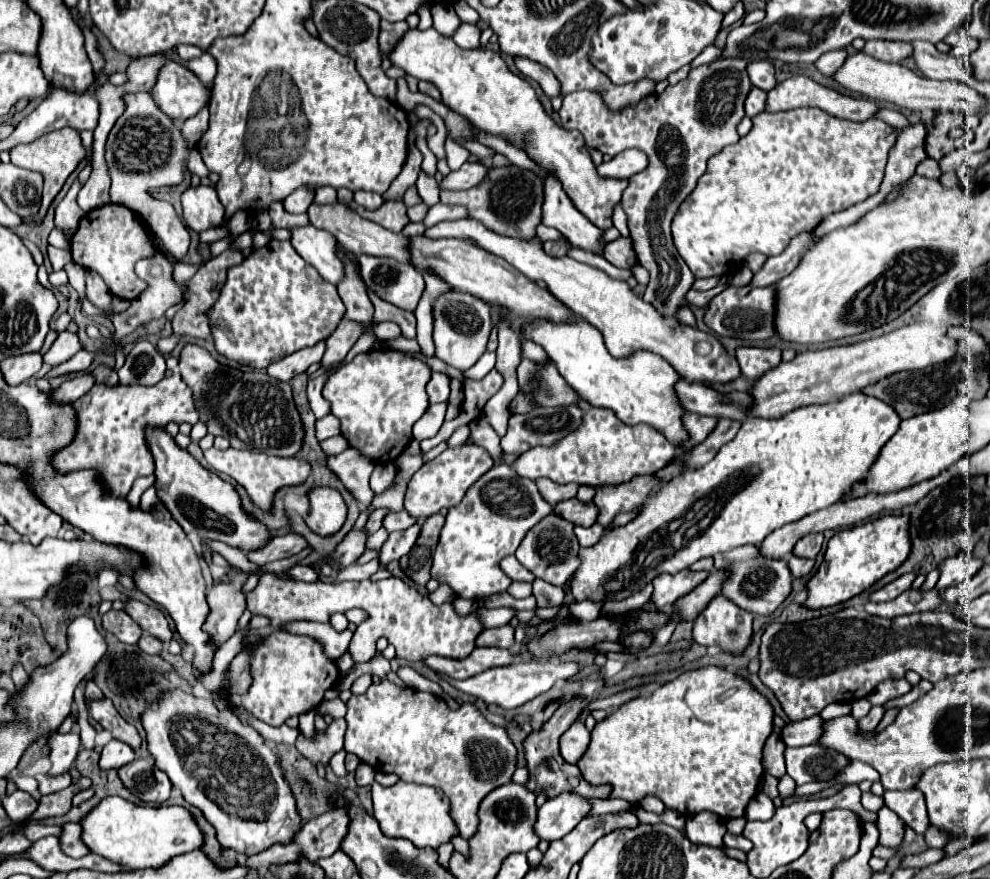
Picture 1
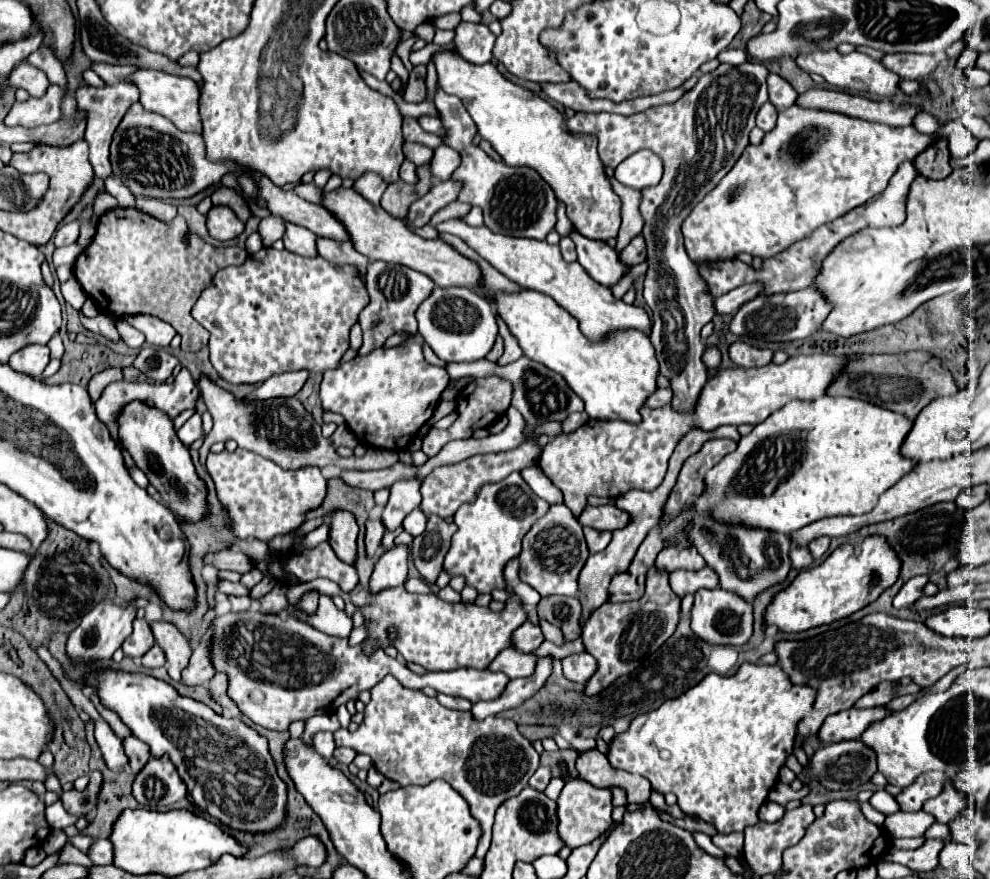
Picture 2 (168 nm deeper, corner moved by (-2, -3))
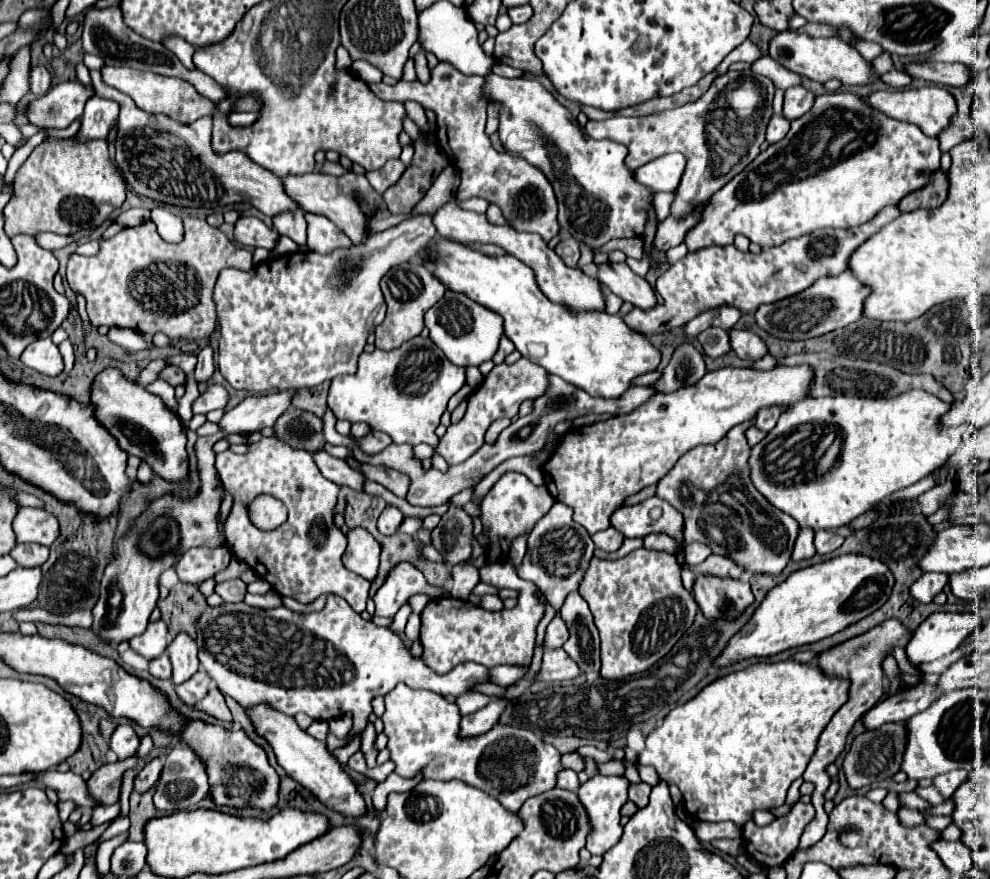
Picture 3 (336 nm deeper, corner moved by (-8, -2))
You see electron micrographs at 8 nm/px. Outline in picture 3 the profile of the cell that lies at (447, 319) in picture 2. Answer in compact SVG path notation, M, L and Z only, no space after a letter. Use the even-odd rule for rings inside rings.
M451 289L445 291L443 299L439 299L439 303L435 303L435 307L431 307L427 311L425 319L425 327L429 331L429 339L445 353L445 357L463 367L463 365L481 365L483 361L489 361L497 347L499 347L499 339L503 335L503 319L497 313L487 311L487 307L475 303L473 299L467 299L467 295L463 293L455 293Z

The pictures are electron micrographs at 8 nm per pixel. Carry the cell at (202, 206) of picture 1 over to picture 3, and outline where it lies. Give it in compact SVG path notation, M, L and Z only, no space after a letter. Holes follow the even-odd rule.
M239 217L237 223L233 225L233 235L235 241L241 245L265 247L269 251L275 247L275 241L279 237L277 231L265 227L265 223L257 217Z

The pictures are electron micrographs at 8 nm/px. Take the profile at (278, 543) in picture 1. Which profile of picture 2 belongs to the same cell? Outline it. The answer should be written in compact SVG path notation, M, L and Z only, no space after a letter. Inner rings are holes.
M219 550L219 552L205 554L203 564L211 566L215 570L235 570L239 574L245 574L253 568L251 560L245 554L237 552L237 550Z

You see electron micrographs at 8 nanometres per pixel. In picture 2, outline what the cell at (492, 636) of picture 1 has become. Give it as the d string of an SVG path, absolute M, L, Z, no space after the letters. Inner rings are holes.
M525 622L521 628L517 628L517 634L513 634L513 646L519 652L533 652L535 648L541 646L541 642L545 640L541 628L537 624Z

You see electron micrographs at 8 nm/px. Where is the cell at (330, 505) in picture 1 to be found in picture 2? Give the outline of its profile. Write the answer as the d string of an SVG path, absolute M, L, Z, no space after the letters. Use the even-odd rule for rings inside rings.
M335 510L331 514L331 536L329 542L337 554L339 560L343 560L349 566L355 566L357 560L357 536L359 536L359 526L353 518L351 512Z

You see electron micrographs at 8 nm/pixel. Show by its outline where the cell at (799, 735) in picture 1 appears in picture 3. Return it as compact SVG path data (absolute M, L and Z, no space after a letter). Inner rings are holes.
M915 685L901 695L895 695L883 703L877 703L863 715L865 729L881 727L883 723L895 723L895 721L907 721L911 715L927 709L941 693L935 689L935 685Z

